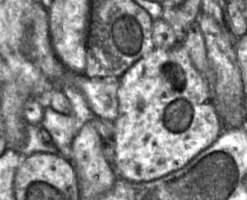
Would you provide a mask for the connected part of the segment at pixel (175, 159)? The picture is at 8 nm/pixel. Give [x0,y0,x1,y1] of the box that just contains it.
[114,43,222,182]

